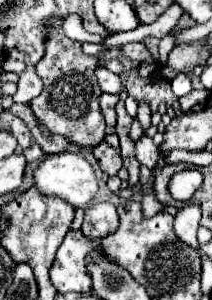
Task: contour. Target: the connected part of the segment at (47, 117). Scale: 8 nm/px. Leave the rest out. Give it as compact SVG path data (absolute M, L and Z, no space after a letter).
M50 20L48 24L54 28L54 32L46 40L44 58L36 64L36 74L42 78L44 90L38 98L30 100L30 108L50 128L52 134L62 134L80 148L94 148L104 140L106 128L104 116L98 106L98 98L102 92L94 78L94 70L100 60L96 56L82 54L82 44L64 36L62 20Z

